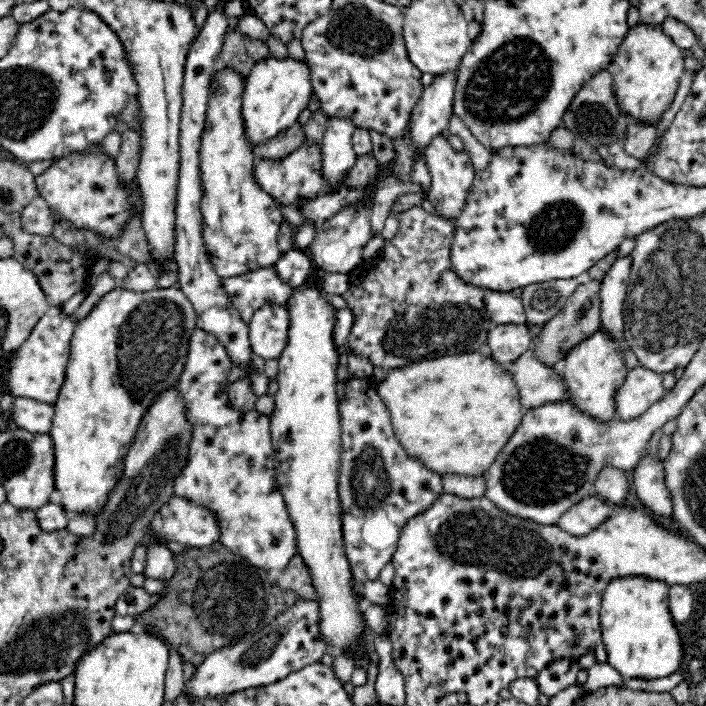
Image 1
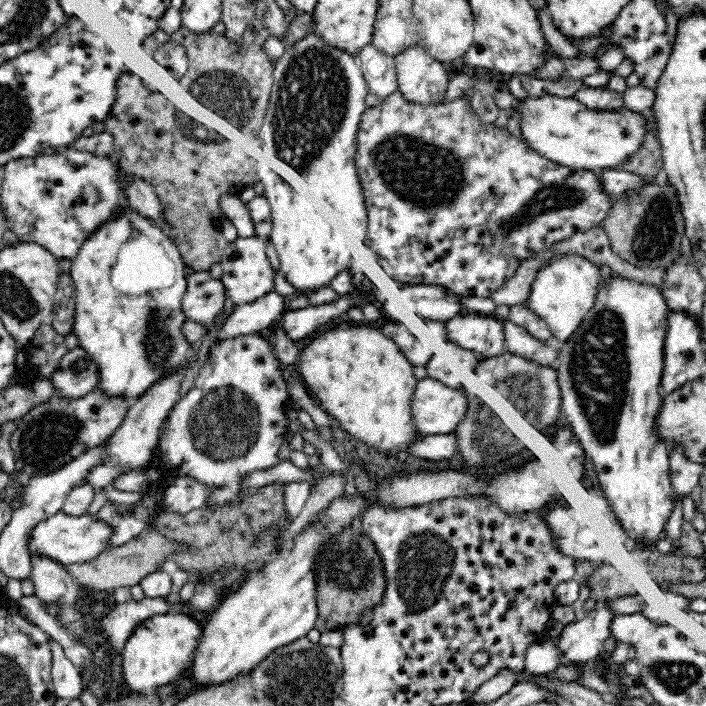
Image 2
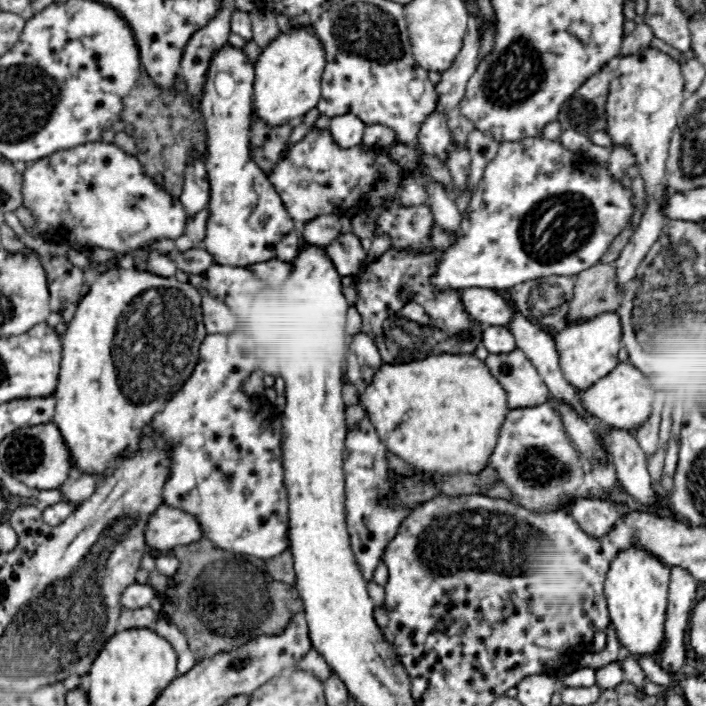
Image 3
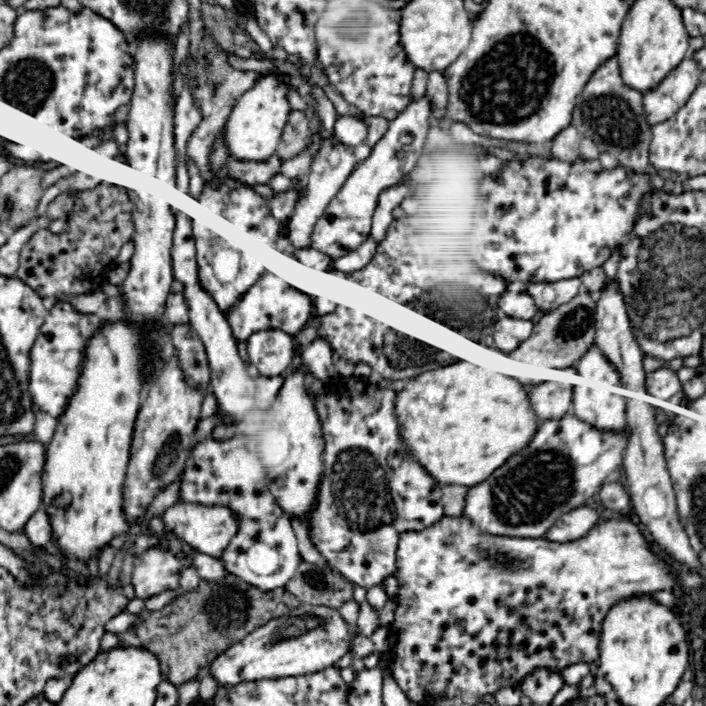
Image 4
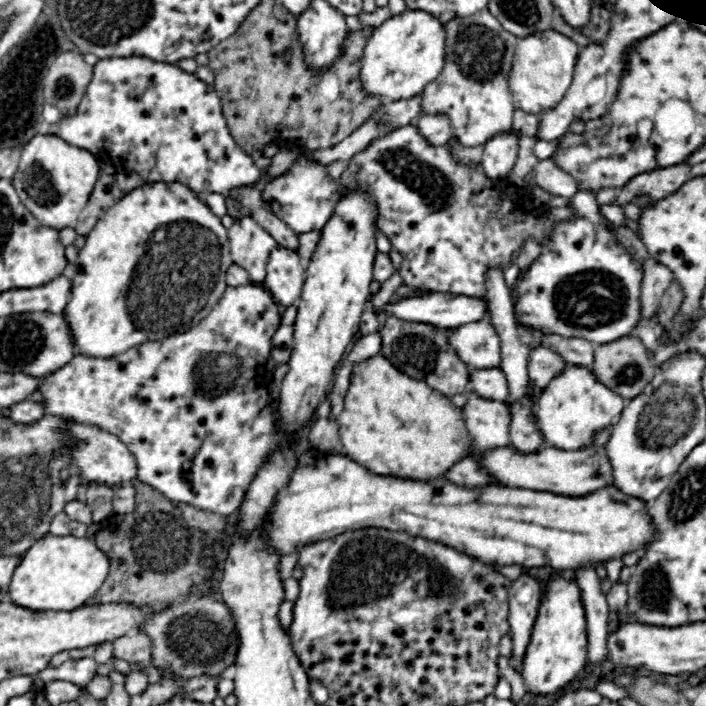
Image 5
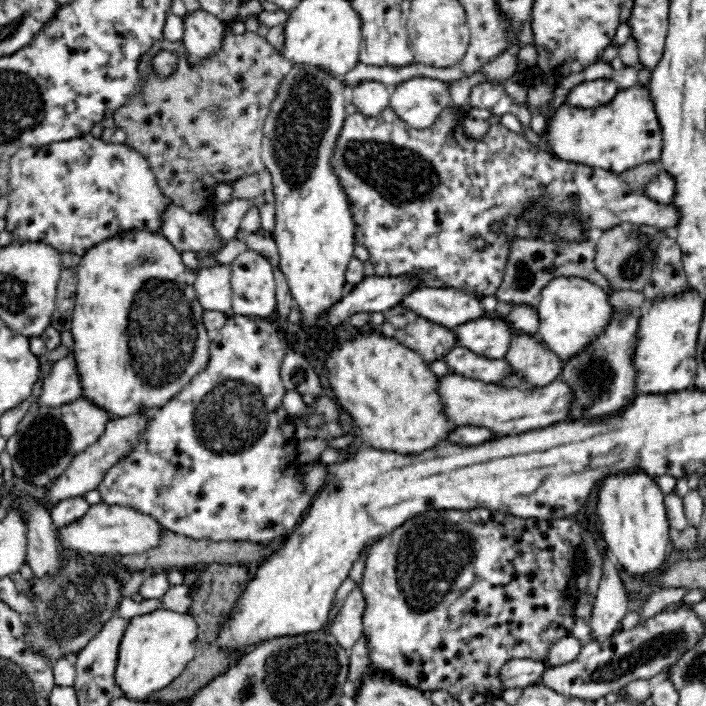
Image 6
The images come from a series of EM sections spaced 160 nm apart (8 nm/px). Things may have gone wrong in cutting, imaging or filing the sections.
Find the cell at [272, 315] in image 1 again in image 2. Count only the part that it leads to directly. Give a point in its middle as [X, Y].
[247, 276]

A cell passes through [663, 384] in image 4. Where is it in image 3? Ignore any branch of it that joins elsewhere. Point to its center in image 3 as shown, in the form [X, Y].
[624, 399]

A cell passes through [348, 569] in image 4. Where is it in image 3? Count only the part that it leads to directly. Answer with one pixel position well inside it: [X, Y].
[372, 519]

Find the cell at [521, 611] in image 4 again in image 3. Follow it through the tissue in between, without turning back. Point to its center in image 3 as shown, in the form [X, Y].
[480, 593]

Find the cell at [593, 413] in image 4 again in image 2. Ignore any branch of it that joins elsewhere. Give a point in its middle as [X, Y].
[567, 289]

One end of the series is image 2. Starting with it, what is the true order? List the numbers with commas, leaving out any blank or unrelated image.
2, 6, 5, 3, 1, 4

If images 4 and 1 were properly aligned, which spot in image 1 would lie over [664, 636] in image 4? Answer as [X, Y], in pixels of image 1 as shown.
[665, 633]

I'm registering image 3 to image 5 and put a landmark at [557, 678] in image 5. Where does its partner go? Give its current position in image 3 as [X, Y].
[652, 594]

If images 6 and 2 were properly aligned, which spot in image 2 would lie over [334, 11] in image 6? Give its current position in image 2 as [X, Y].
[339, 6]

